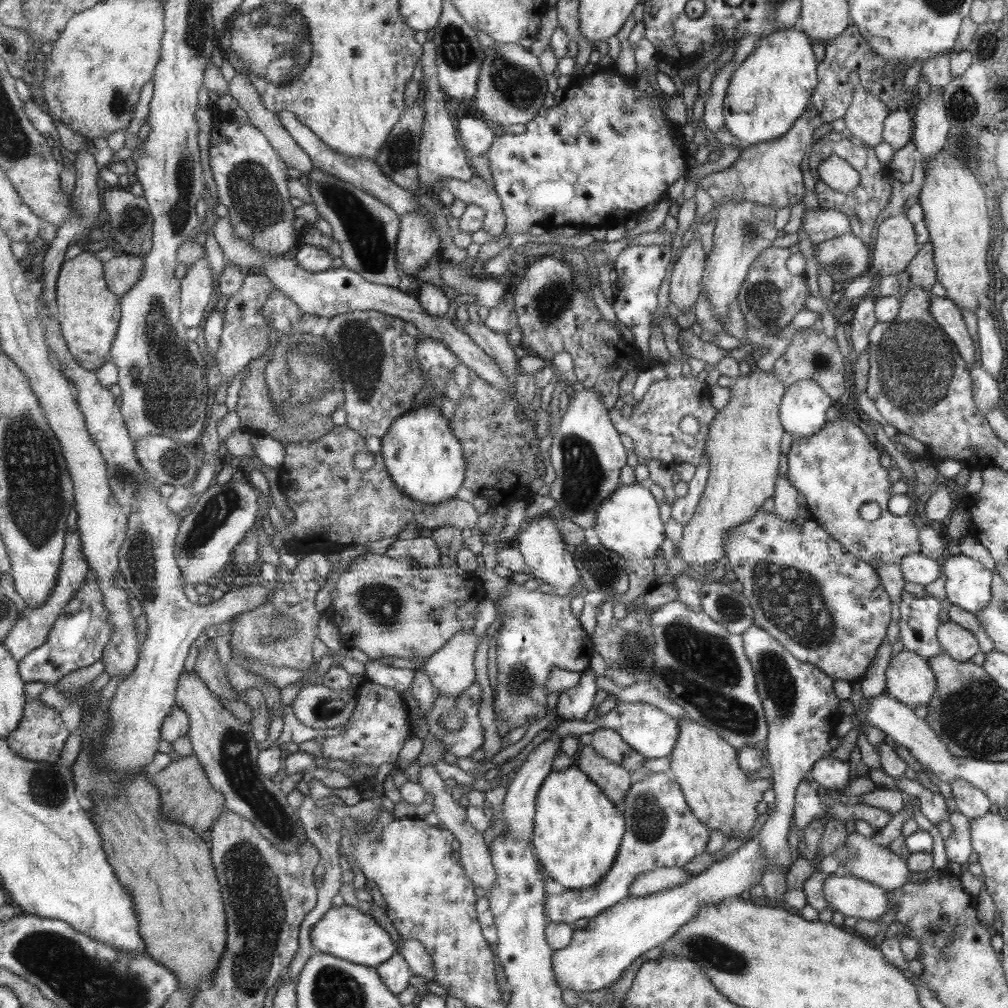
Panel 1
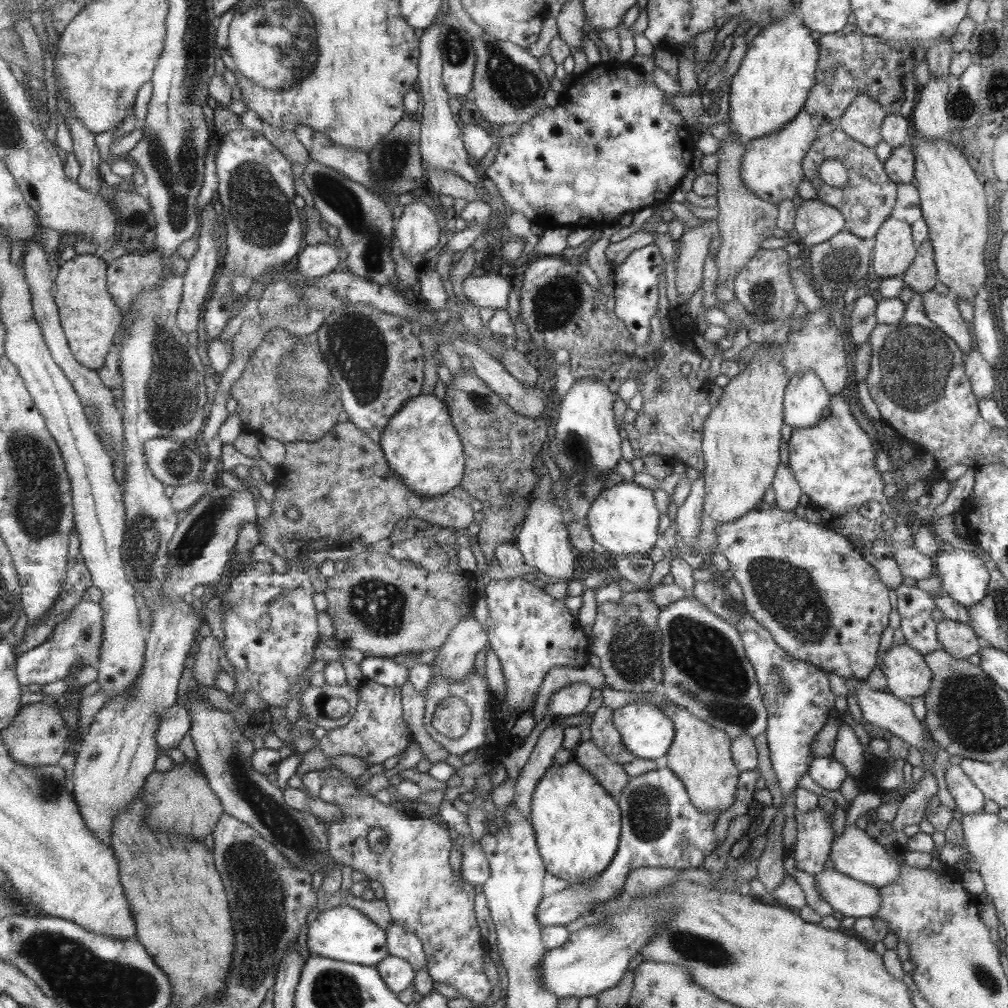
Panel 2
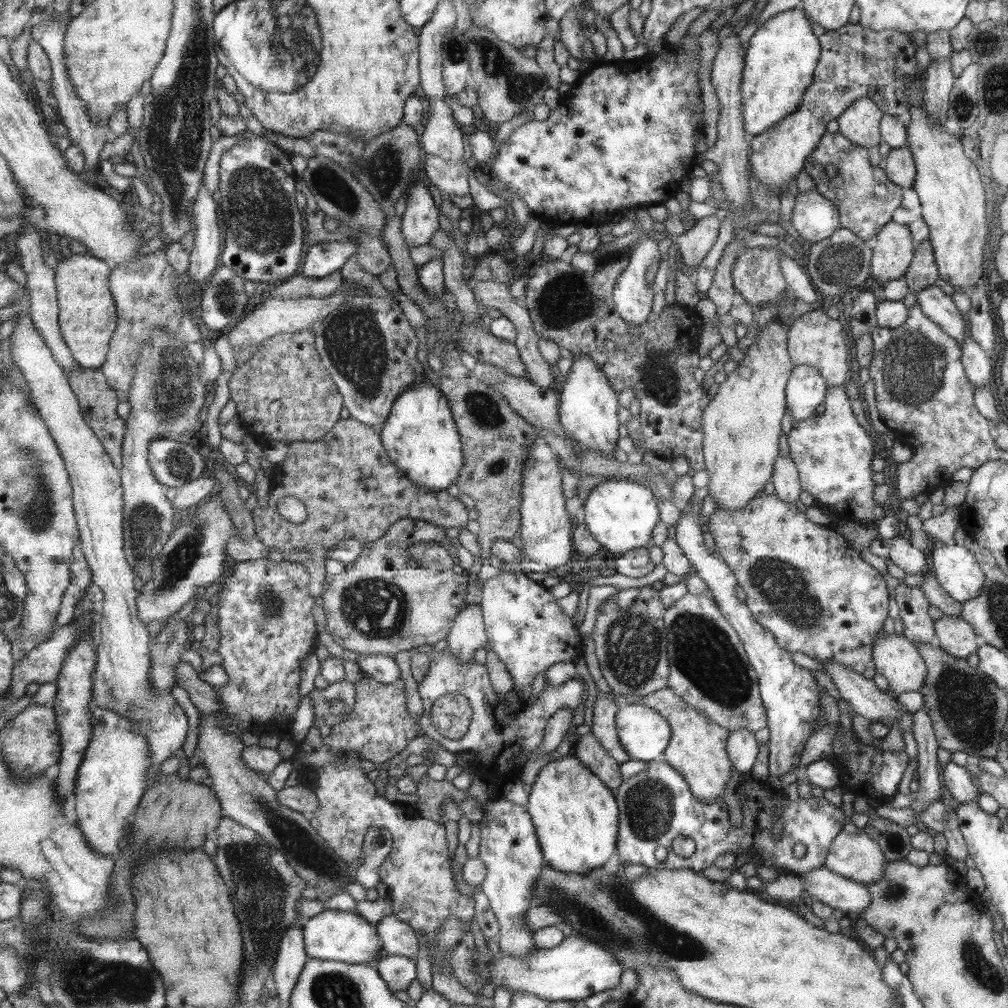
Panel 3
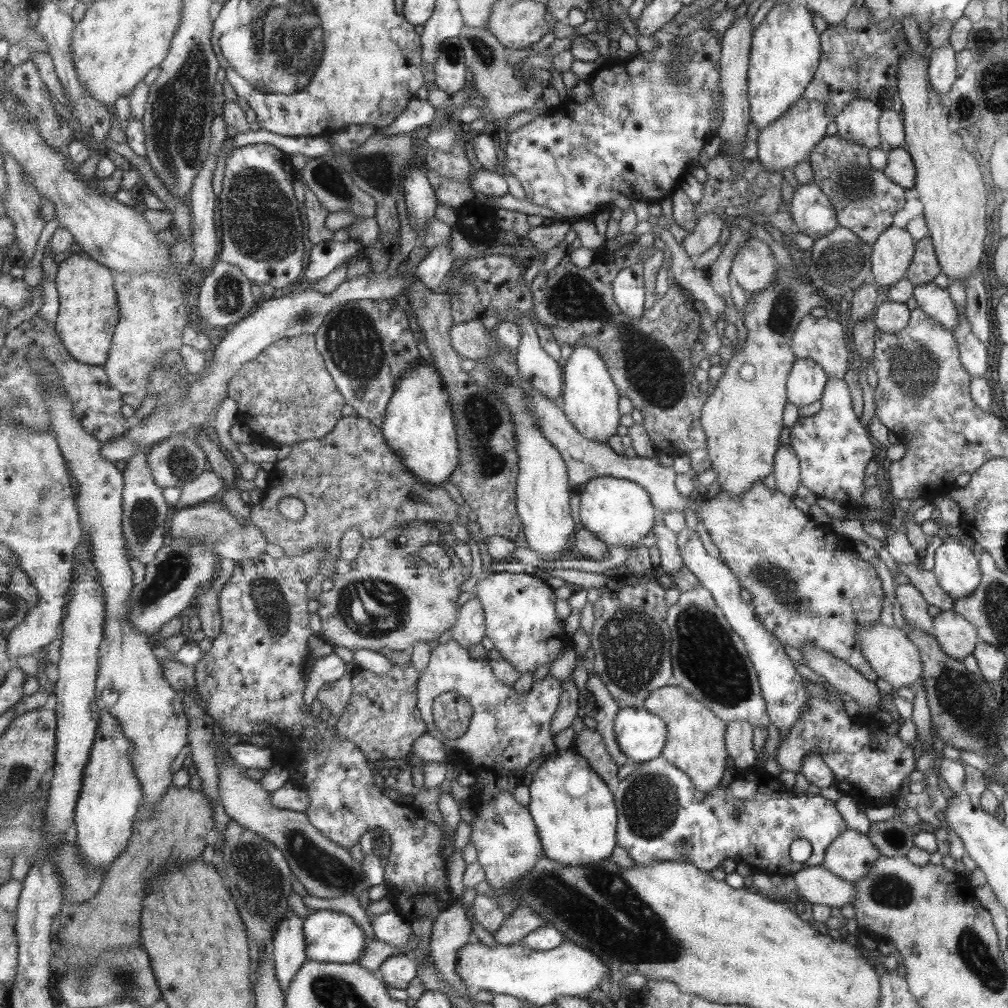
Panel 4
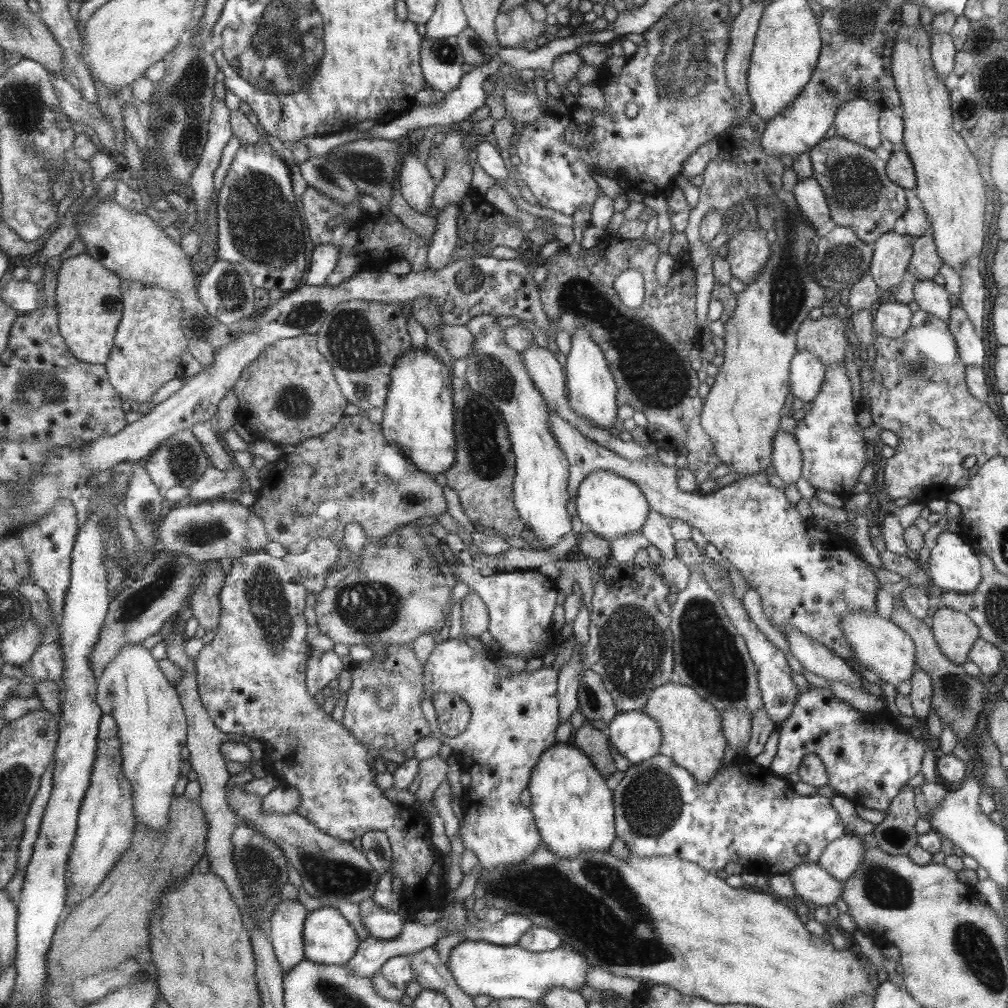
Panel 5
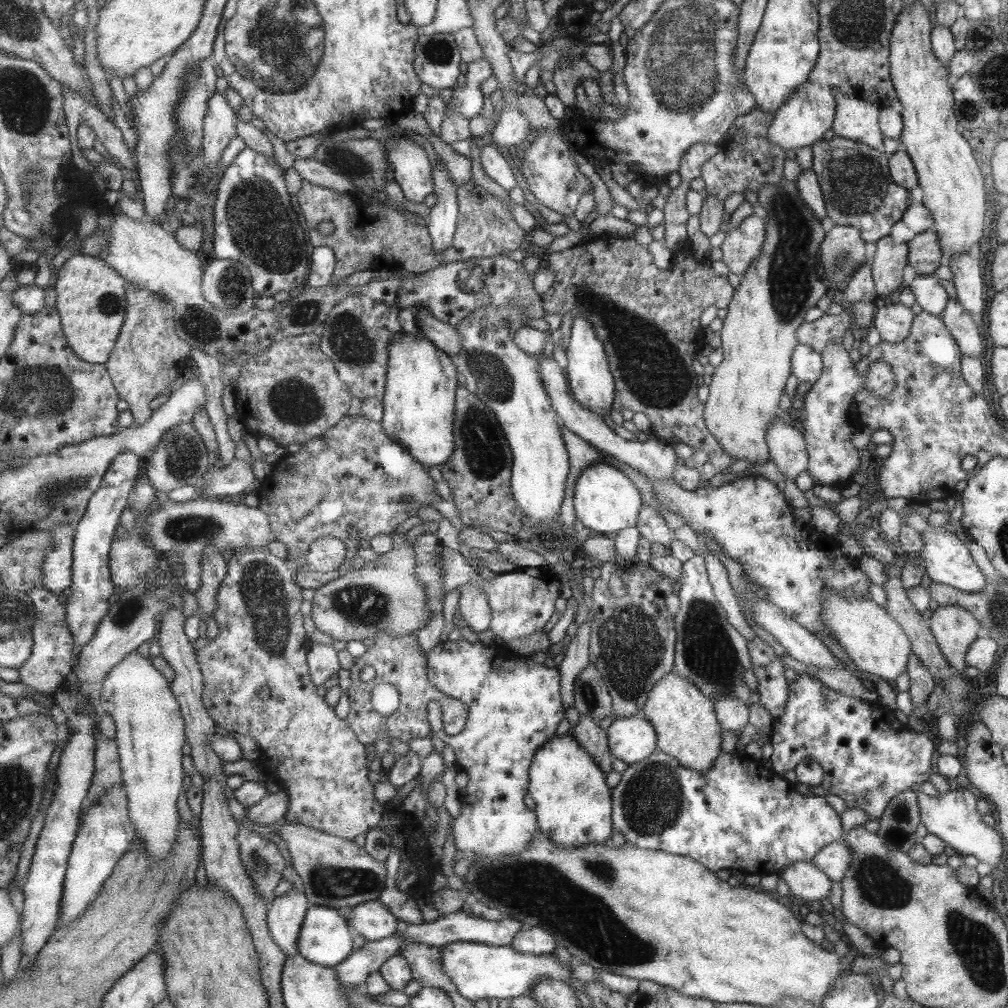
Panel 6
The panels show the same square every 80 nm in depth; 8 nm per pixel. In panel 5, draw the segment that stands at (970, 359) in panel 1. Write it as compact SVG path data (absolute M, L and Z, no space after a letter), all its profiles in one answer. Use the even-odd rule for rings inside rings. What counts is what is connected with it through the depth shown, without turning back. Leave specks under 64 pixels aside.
M931 280L912 281L913 300L923 312L931 313L943 322L949 320L951 304L944 286L933 284Z

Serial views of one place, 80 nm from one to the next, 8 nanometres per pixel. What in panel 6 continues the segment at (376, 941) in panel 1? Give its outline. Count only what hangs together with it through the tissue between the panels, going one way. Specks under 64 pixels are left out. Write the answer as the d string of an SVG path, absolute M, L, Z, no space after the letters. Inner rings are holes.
M311 906L298 938L299 952L307 960L327 968L340 965L353 952L354 933L341 910Z

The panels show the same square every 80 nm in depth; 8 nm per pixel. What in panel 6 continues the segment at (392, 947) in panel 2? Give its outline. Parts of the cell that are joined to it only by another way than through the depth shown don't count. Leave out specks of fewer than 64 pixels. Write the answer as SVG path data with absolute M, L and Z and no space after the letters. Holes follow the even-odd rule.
M378 899L353 907L349 922L353 933L359 933L366 941L391 936L401 924Z

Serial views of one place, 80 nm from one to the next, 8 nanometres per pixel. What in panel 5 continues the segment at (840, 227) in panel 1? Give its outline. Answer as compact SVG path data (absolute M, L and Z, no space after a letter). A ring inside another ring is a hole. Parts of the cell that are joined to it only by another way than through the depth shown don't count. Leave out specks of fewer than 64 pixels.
M813 177L798 180L791 191L799 210L803 213L803 218L813 228L821 228L829 222L831 214L825 195Z

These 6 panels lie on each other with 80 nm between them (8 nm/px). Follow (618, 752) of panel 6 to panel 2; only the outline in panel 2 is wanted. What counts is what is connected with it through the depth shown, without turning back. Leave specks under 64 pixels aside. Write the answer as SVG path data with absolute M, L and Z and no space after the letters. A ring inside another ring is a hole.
M641 700L630 701L615 709L612 714L612 725L620 734L620 741L625 748L635 757L643 758L643 760L655 760L666 756L674 738L673 721L656 705Z

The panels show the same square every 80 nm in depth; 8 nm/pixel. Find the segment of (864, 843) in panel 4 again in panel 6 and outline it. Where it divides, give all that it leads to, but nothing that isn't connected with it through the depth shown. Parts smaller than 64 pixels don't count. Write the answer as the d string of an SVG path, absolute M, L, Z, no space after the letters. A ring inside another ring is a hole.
M841 841L824 847L810 862L825 873L830 881L838 882L843 878L849 860L851 860L851 851L847 849L845 842Z

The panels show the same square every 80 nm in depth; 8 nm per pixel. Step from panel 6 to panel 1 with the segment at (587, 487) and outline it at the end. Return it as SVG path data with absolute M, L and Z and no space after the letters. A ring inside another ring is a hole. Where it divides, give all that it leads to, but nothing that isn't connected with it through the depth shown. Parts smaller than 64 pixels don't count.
M641 484L619 485L599 504L593 525L599 542L624 559L653 558L663 540L663 523L659 520L654 495Z

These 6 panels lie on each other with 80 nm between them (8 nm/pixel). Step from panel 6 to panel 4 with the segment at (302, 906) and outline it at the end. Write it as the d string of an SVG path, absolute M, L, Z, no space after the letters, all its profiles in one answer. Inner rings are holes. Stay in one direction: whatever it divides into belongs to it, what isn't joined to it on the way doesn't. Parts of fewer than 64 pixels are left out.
M289 912L279 922L273 944L271 944L277 978L286 994L289 992L291 982L295 980L295 976L309 959L306 951L304 920L299 914Z

